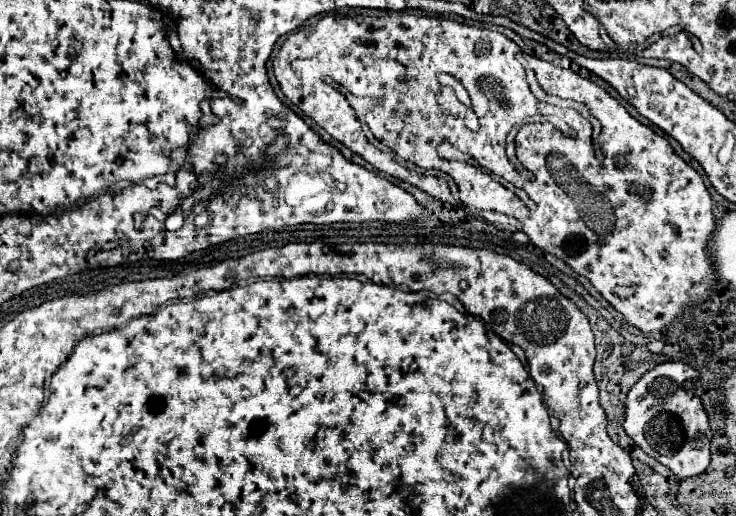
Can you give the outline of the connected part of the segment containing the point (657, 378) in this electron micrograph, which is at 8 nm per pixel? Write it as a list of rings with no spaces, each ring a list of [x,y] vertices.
[[[662,362],[656,364],[652,370],[648,370],[636,384],[634,388],[628,390],[626,404],[624,404],[624,430],[626,434],[634,440],[636,446],[640,446],[648,456],[664,464],[666,468],[672,470],[676,478],[690,478],[696,474],[702,474],[710,466],[710,424],[708,416],[702,406],[702,380],[700,374],[684,364],[684,362]]]

